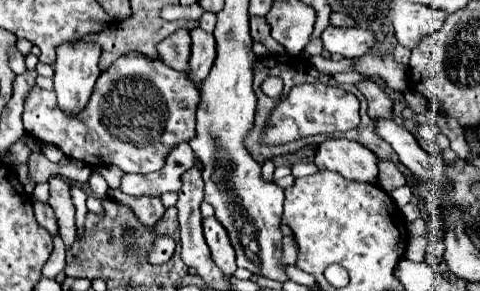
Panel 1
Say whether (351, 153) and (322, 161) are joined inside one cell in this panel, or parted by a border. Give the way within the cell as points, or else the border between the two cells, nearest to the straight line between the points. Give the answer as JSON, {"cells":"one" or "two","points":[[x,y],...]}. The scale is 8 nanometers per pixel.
{"cells":"one","points":[[352,157]]}

